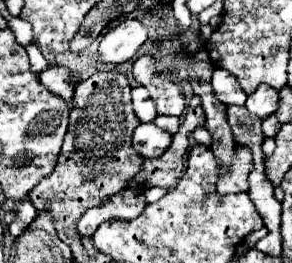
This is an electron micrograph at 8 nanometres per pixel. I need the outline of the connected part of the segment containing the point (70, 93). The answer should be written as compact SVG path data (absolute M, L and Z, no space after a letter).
M54 65L40 73L40 83L54 95L58 95L68 109L74 109L74 85L70 81L70 71L66 67Z

